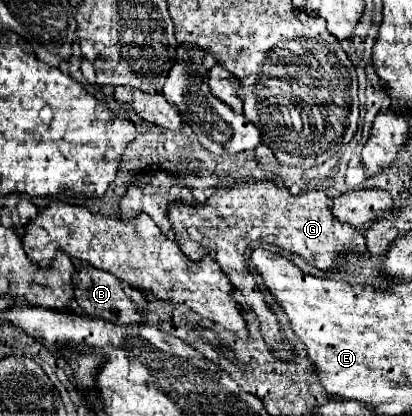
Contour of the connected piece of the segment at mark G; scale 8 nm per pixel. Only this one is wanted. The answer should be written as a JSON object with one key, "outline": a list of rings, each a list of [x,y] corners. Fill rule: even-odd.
{"outline":[[[239,180],[231,188],[215,188],[211,198],[207,198],[207,204],[199,204],[197,208],[193,208],[189,204],[177,202],[169,210],[171,228],[175,232],[175,242],[179,244],[181,252],[195,262],[199,262],[205,254],[215,256],[229,280],[243,292],[249,308],[259,316],[267,348],[271,348],[273,344],[279,346],[275,350],[275,356],[279,360],[291,360],[295,348],[279,332],[279,320],[265,302],[265,294],[261,294],[261,290],[247,290],[247,282],[251,280],[251,276],[245,260],[245,250],[251,242],[267,242],[281,250],[299,254],[307,264],[315,266],[321,272],[337,270],[335,260],[339,256],[349,252],[365,254],[367,250],[363,234],[359,234],[359,230],[351,228],[349,224],[339,222],[331,214],[331,204],[331,198],[327,198],[327,194],[321,190],[291,196],[289,190],[269,182],[249,184]],[[231,274],[239,274],[243,278],[231,278]]]}

